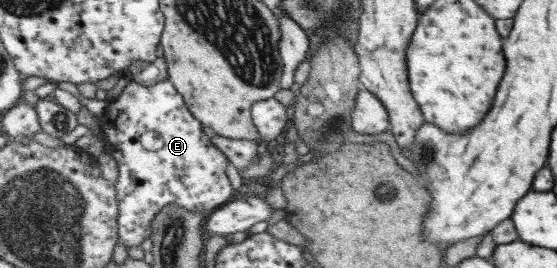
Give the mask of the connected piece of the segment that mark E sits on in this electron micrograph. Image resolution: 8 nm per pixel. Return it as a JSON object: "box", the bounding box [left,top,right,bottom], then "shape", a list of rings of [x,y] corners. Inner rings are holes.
{"box":[102,76,236,250],"shape":[[[169,76],[167,80],[149,86],[130,80],[117,100],[112,102],[109,112],[103,115],[102,122],[103,138],[118,167],[116,186],[120,207],[117,216],[117,240],[126,250],[143,244],[145,238],[151,238],[153,222],[171,203],[177,203],[191,212],[202,212],[208,218],[217,208],[227,204],[236,192],[227,176],[230,158],[217,148],[209,131],[188,108],[184,97]]]}

